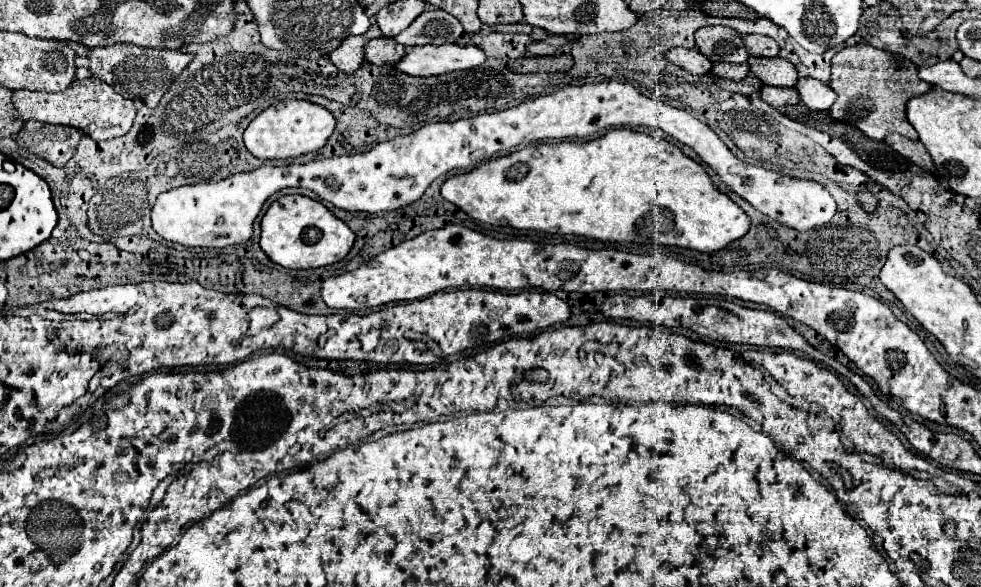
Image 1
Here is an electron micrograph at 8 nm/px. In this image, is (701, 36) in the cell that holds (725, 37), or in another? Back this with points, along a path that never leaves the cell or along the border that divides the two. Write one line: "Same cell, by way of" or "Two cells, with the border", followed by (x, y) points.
Same cell, by way of (714, 34)

